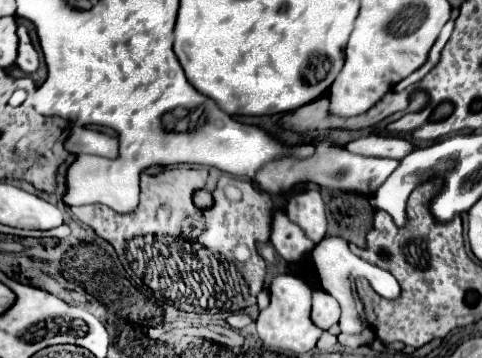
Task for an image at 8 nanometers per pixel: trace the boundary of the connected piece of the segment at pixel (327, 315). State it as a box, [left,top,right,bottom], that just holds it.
[311,289,339,329]

